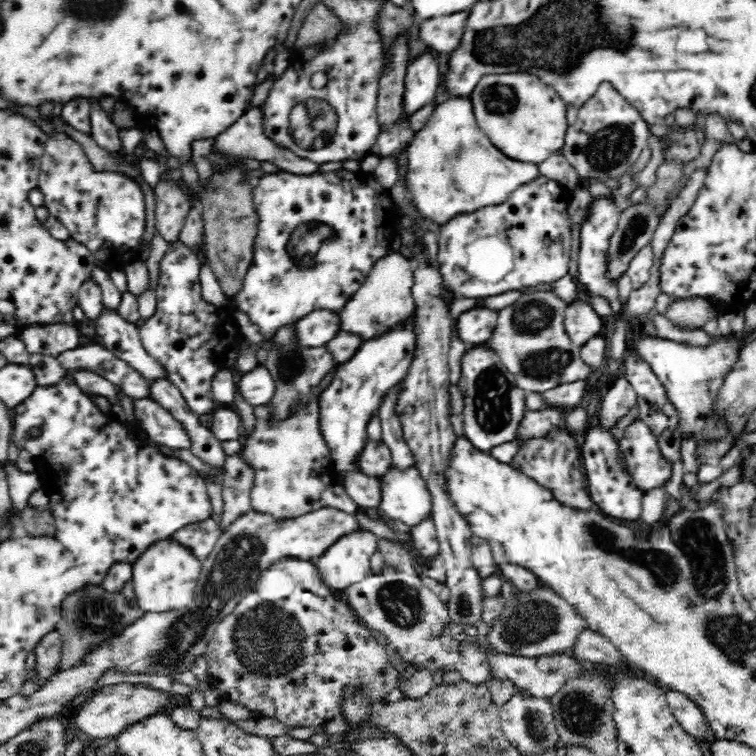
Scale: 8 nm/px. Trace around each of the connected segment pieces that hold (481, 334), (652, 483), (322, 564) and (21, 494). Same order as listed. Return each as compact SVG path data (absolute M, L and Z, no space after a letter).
M476 307L462 312L453 320L452 333L464 345L484 345L494 332L497 322L497 311L486 307Z
M637 418L625 428L618 445L638 489L644 492L664 487L674 469L662 457L656 437L648 425Z
M359 526L351 534L340 536L322 557L314 560L322 580L342 595L346 586L362 580L370 573L369 563L377 550L374 532Z
M16 464L9 465L6 472L6 481L9 483L10 499L14 511L19 513L29 504L30 496L40 488L41 478L35 471L23 472Z

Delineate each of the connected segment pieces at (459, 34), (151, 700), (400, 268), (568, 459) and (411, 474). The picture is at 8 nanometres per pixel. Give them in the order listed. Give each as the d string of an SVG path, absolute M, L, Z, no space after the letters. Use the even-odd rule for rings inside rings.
M472 9L461 10L452 15L424 20L420 26L422 41L434 51L452 53L464 40Z
M144 683L105 685L95 692L93 697L88 698L75 714L76 728L92 738L115 737L129 725L165 710L169 704L169 696L169 694L152 689Z
M389 251L386 256L376 260L372 270L366 277L365 284L354 293L344 308L339 311L341 316L341 330L355 332L365 340L374 338L382 332L388 332L392 326L404 322L410 314L415 312L414 271L411 259L406 251Z
M554 429L546 436L523 441L510 464L538 481L540 485L552 490L554 497L565 506L582 511L594 511L597 508L588 491L587 474L579 450L580 444L581 437Z
M392 461L390 468L386 468L384 476L378 477L378 482L381 490L379 507L390 520L401 521L412 528L429 516L432 508L431 493L415 465L410 465L410 468L398 468Z

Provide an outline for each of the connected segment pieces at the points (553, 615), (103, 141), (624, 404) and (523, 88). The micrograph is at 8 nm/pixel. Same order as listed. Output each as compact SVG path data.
M546 587L529 593L513 593L506 608L486 636L486 642L496 653L528 658L570 653L580 634L589 630L586 620L570 603Z
M91 103L91 130L93 140L112 154L123 154L122 142L118 136L119 128L110 120L108 112L99 103Z
M625 377L617 378L603 397L601 409L597 412L596 424L610 431L616 422L624 418L634 406L637 406L637 394L634 387Z
M488 74L470 94L474 116L492 144L508 158L520 162L540 164L548 156L562 151L569 127L566 120L567 104L552 86L542 84L530 74Z

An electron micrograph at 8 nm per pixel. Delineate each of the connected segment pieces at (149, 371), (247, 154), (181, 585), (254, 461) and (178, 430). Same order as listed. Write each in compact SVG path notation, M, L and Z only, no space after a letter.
M103 306L96 320L96 334L117 359L126 361L145 379L167 378L166 369L142 346L139 328L124 320L117 310Z
M262 105L249 106L247 111L232 126L226 128L216 137L216 153L232 155L232 157L254 158L254 160L259 161L267 160L275 164L279 170L288 171L295 175L310 176L311 174L322 173L318 163L297 156L290 149L274 143L272 139L265 135L265 118L263 118L263 112L261 111Z
M166 539L153 544L132 566L131 583L135 590L135 600L143 613L170 612L186 608L193 603L200 587L202 561L174 539Z
M334 362L322 380L312 388L312 392L294 402L290 416L286 418L275 418L273 404L254 406L256 426L250 436L244 434L241 437L243 448L240 452L246 464L254 468L254 483L250 494L253 511L284 522L324 507L340 508L350 514L358 510L341 486L321 427L321 394L329 388L340 365Z
M150 398L135 399L133 408L131 417L142 423L143 430L151 440L174 450L191 450L193 446L189 432L168 409Z

